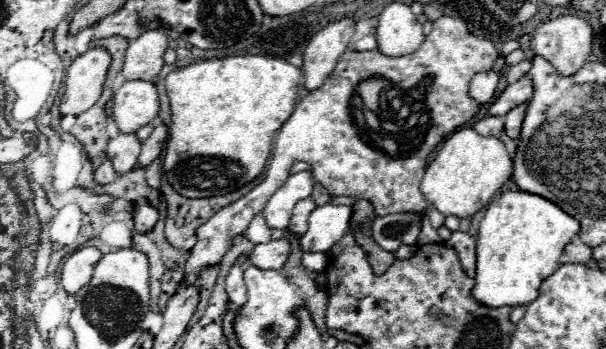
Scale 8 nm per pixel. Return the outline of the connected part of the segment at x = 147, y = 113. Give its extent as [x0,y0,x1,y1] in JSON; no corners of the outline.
[112,79,160,133]

